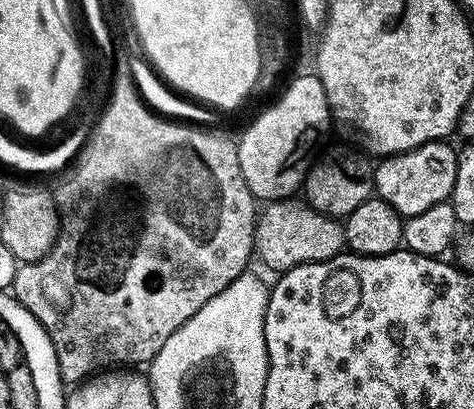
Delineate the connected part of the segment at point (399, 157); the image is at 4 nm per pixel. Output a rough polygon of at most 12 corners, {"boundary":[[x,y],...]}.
{"boundary":[[426,143],[375,163],[374,194],[404,217],[448,202],[457,151]]}

